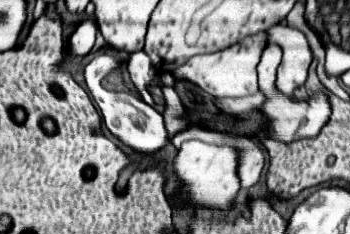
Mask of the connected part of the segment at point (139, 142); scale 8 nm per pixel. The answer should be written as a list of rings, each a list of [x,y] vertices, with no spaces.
[[[96,54],[94,60],[84,70],[88,92],[92,94],[96,106],[100,108],[100,114],[104,118],[106,128],[118,140],[122,140],[126,146],[134,148],[136,152],[152,154],[152,152],[160,150],[168,142],[168,132],[164,128],[164,120],[152,106],[142,102],[136,94],[130,94],[130,92],[108,92],[106,88],[102,88],[102,78],[108,76],[108,72],[112,72],[116,66],[118,66],[118,62],[116,62],[116,58],[112,54]]]

